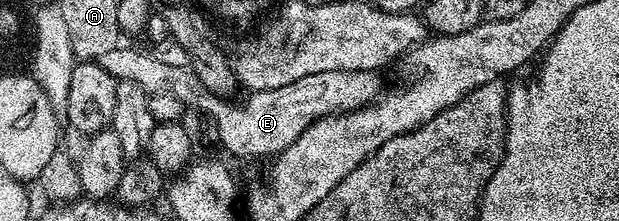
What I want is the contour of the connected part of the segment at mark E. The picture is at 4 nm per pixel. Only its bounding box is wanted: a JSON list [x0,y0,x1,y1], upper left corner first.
[98,45,382,157]

